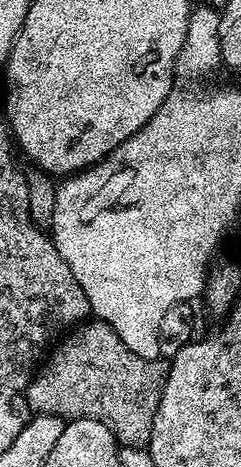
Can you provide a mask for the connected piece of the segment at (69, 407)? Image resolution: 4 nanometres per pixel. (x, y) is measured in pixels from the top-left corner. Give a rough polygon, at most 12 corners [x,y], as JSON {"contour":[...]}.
{"contour":[[92,318],[28,383],[41,416],[101,420],[148,443],[167,381]]}

